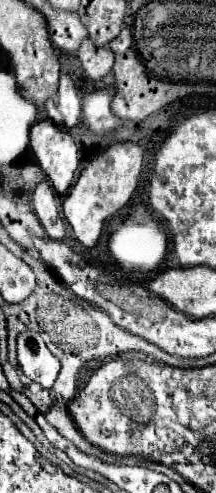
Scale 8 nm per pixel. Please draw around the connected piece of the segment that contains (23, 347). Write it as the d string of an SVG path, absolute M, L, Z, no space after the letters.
M21 332L17 338L17 360L27 378L51 388L59 374L59 360L45 346L37 332Z

